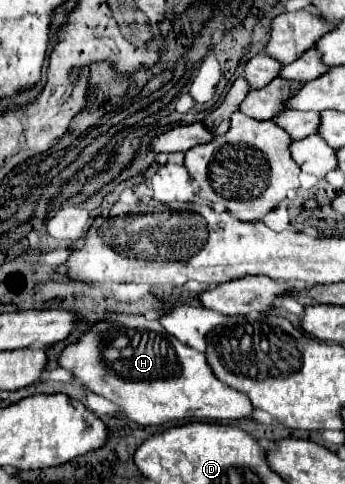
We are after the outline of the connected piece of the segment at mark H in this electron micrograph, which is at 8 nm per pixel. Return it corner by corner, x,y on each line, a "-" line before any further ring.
110,312
104,320
88,324
88,330
78,338
78,342
68,344
60,356
58,364
72,372
74,378
78,378
88,390
102,394
116,406
120,406
122,414
144,426
158,426
164,422
182,422
182,420
204,420
204,422
224,422
224,420
238,420
238,418
250,418
252,404
250,400
222,384
214,374
210,372
210,366
206,364
206,356
188,344
182,344
174,336
170,336
158,320
148,320
140,314
122,314
122,312

